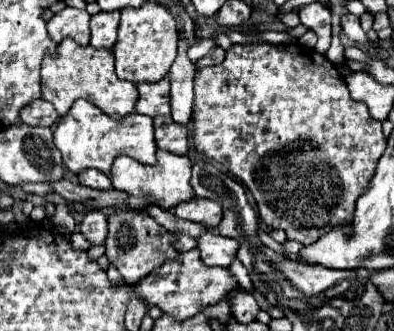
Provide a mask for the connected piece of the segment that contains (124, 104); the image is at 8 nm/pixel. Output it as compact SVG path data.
M66 38L58 44L56 54L46 54L42 60L42 98L54 104L60 116L66 116L74 100L84 98L94 102L104 112L110 112L114 118L124 118L134 110L138 90L132 82L120 80L114 72L114 54L112 50L98 50L92 46L80 46L78 42Z

